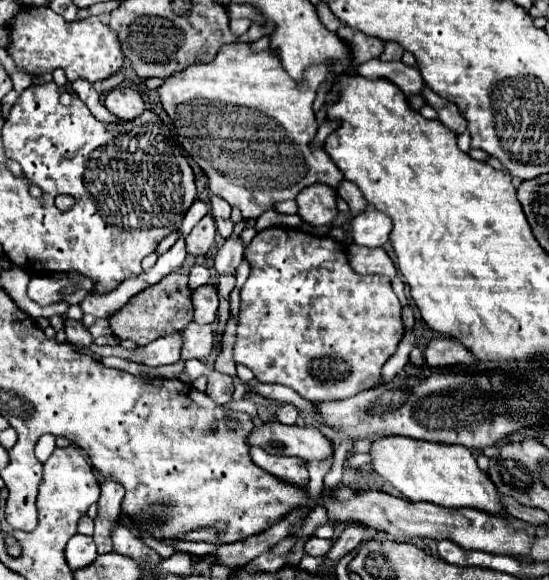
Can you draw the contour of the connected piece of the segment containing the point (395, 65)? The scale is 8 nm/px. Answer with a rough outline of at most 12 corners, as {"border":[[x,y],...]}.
{"border":[[369,60],[365,78],[387,78],[407,96],[421,94],[425,82],[415,66]]}

